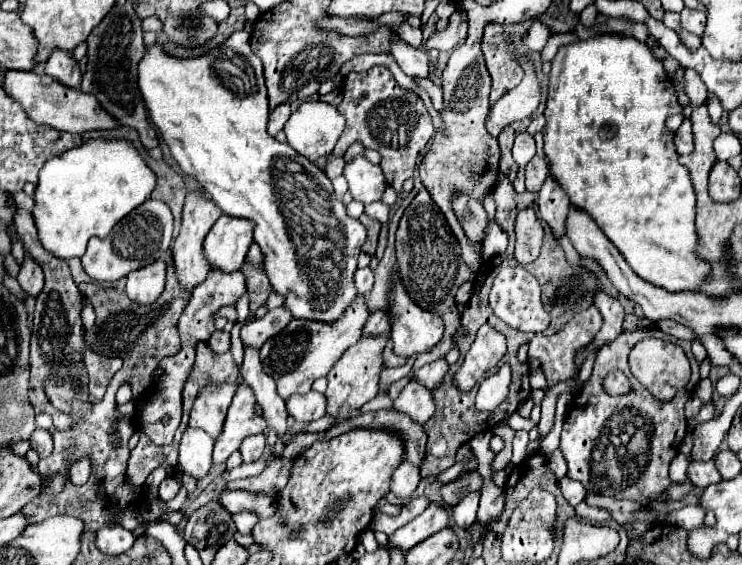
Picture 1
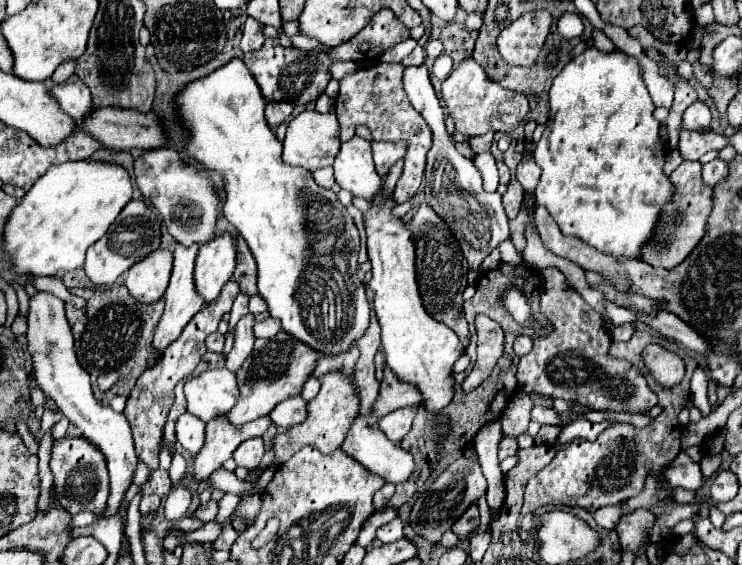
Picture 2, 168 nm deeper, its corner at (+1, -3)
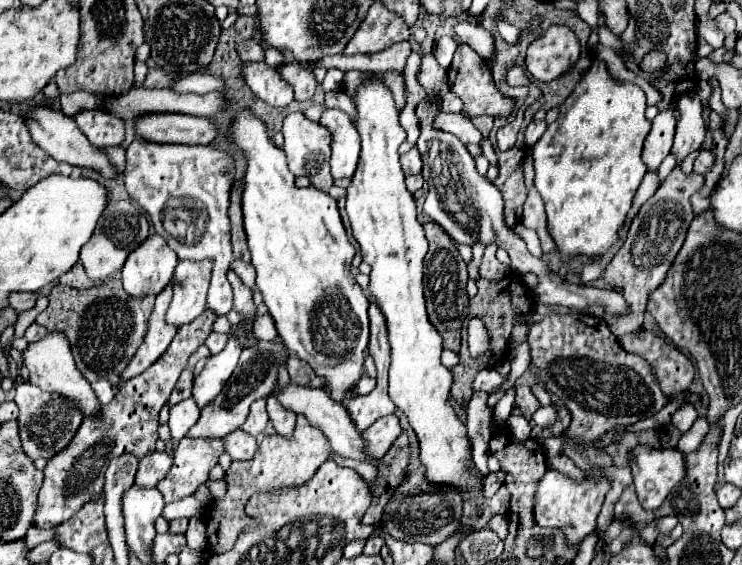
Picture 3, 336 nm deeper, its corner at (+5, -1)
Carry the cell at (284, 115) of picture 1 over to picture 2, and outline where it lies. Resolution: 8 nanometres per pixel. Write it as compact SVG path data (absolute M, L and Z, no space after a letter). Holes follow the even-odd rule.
M270 102L266 104L266 120L268 124L274 128L278 124L282 124L294 110L294 104L288 102Z

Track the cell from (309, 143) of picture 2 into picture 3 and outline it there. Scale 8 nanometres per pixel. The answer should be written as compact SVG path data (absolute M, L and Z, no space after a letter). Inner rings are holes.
M292 112L286 116L282 148L288 158L288 168L294 176L308 176L312 180L312 186L324 192L328 192L334 184L330 176L330 142L332 142L332 134L320 122L308 120L302 112Z

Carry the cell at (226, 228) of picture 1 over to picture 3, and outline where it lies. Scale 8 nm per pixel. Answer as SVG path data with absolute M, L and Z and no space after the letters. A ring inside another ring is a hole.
M212 260L178 262L174 272L174 296L166 312L168 324L188 324L206 310L206 294L210 286L212 266Z

